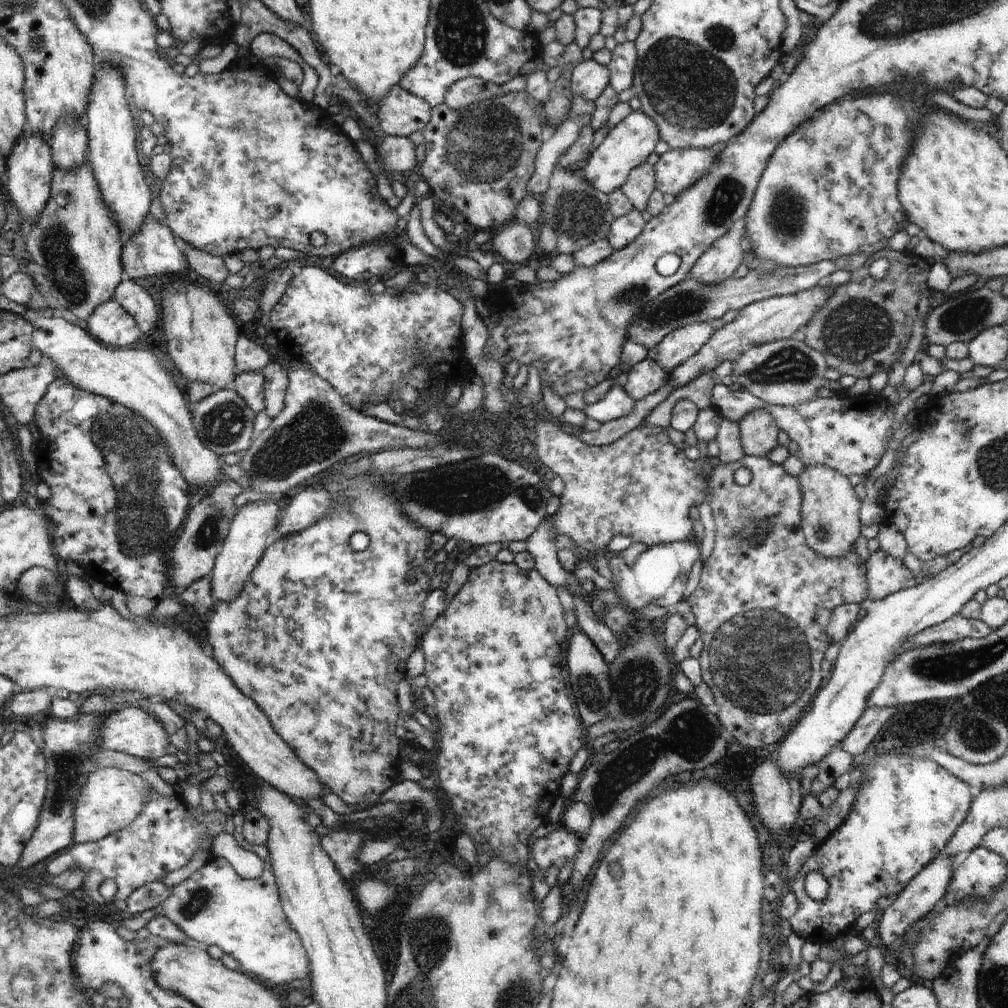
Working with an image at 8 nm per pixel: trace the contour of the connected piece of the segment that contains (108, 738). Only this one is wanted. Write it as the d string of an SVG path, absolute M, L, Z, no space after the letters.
M124 706L116 712L106 714L100 726L100 748L101 750L114 750L122 752L134 758L142 760L156 760L167 754L166 748L171 742L168 740L168 734L164 726L152 714L135 706Z

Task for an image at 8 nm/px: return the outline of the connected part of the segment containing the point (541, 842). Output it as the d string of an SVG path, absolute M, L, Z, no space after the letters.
M560 825L553 828L552 833L545 838L533 838L527 849L534 867L548 870L550 866L556 866L561 870L567 862L575 860L579 854L580 843L579 836Z

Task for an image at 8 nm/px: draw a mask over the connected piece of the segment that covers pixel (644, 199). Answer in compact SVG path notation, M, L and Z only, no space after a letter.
M642 164L632 170L628 180L621 187L622 193L630 200L633 209L642 213L647 208L647 203L656 189L654 165Z

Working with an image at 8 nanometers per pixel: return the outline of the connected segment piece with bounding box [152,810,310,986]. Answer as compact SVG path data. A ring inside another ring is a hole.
M243 810L234 811L234 833L232 837L240 848L254 852L264 866L264 873L256 879L242 879L224 858L210 858L200 870L196 870L188 880L170 887L170 896L156 908L155 916L165 916L172 920L187 936L190 943L216 946L226 956L238 962L240 972L256 980L284 985L292 980L308 981L310 968L300 936L290 925L281 908L281 901L272 872L270 850L264 844L250 844L242 836Z

